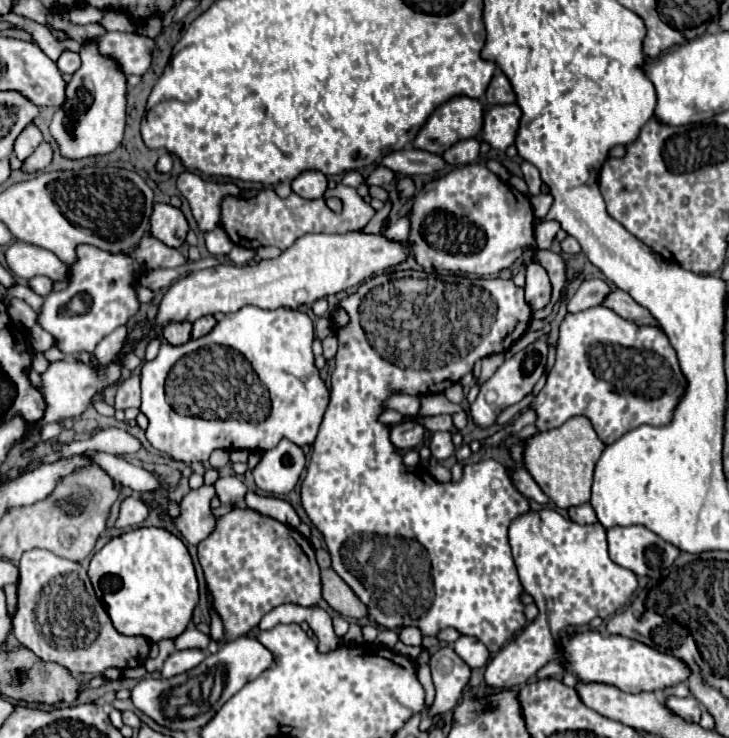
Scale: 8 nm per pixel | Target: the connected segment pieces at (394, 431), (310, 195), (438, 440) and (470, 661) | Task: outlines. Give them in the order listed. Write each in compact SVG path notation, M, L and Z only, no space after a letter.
M415 422L397 424L391 428L391 434L389 434L391 444L397 450L411 450L411 448L423 444L423 436L425 436L425 428Z
M307 170L305 174L299 174L291 182L291 188L301 198L317 200L317 198L323 198L323 194L327 190L327 176L321 174L321 172L317 172L317 170Z
M435 432L435 434L431 436L429 450L431 450L433 458L437 458L437 460L447 460L447 458L455 452L455 446L453 446L453 442L451 442L451 432Z
M461 636L455 644L453 644L455 652L465 660L465 664L469 668L481 668L487 664L489 660L489 650L485 648L483 642L479 642L473 636Z

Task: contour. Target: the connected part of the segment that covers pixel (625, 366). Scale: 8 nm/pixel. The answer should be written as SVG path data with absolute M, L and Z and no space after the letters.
M595 306L583 312L567 312L563 324L559 326L557 340L557 360L547 378L545 388L535 398L533 408L537 410L537 426L539 430L549 430L561 426L565 420L573 416L587 416L593 422L593 428L603 444L613 444L617 438L627 434L629 430L651 424L663 426L671 422L673 410L681 398L681 390L685 390L685 378L681 378L681 370L677 366L675 350L669 346L669 340L659 328L637 326L611 308Z

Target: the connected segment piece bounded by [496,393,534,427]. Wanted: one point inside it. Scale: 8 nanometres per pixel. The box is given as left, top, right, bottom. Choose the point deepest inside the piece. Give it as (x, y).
(506, 416)

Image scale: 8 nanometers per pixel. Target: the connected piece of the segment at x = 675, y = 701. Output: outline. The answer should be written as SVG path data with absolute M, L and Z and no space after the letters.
M671 696L665 702L675 714L679 714L681 718L685 718L687 722L699 722L701 720L701 706L697 702L695 696L685 696L685 698L677 698Z

